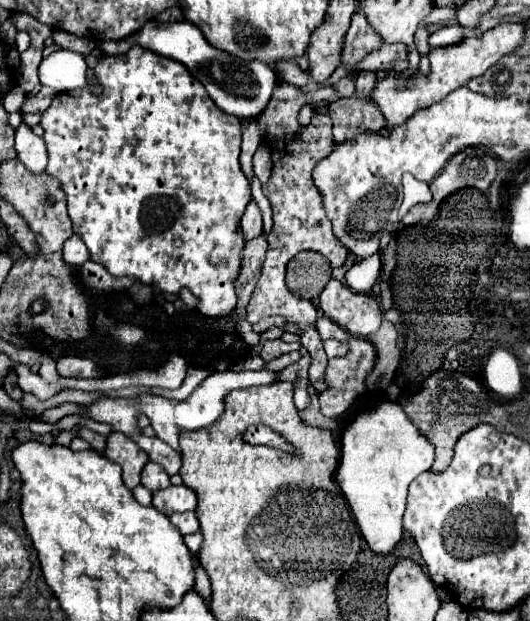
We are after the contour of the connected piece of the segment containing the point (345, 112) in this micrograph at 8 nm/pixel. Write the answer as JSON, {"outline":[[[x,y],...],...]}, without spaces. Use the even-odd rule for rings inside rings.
{"outline":[[[362,71],[356,80],[356,94],[352,98],[340,98],[328,106],[328,116],[332,118],[334,144],[348,142],[352,132],[380,132],[386,128],[380,110],[364,98],[372,84],[376,82],[375,72]]]}

